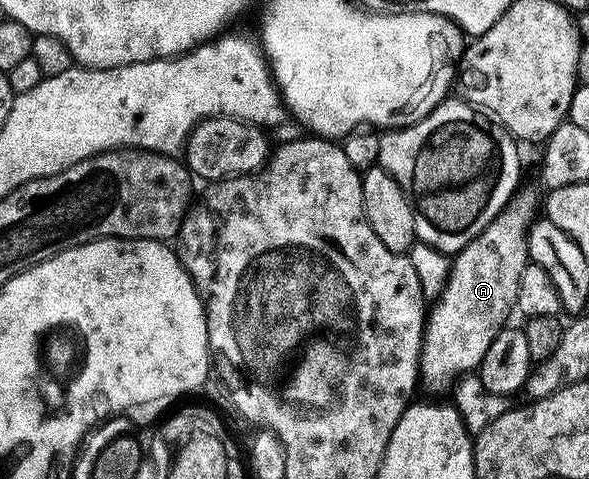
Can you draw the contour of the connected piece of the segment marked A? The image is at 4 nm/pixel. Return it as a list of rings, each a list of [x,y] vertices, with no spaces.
[[[518,188],[499,215],[452,258],[445,286],[427,313],[419,372],[422,386],[445,389],[460,373],[476,370],[495,335],[506,328],[505,320],[517,304],[519,279],[531,264],[529,228],[539,217],[539,193],[537,197],[535,190],[525,188]]]

